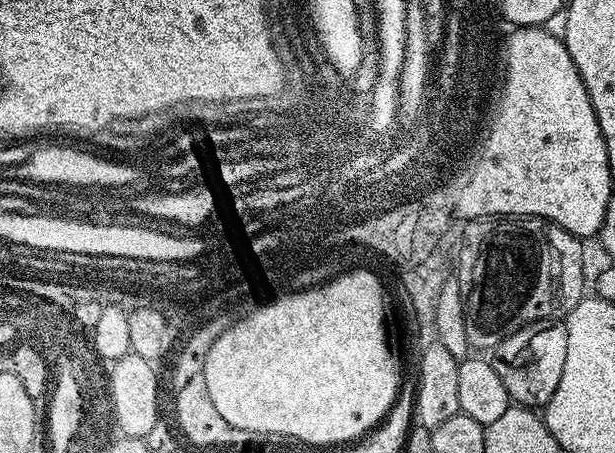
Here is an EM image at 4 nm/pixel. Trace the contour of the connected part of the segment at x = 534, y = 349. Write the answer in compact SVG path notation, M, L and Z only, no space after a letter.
M560 320L531 322L501 342L494 351L494 365L513 403L529 408L543 408L554 396L562 367L566 364L566 328Z

